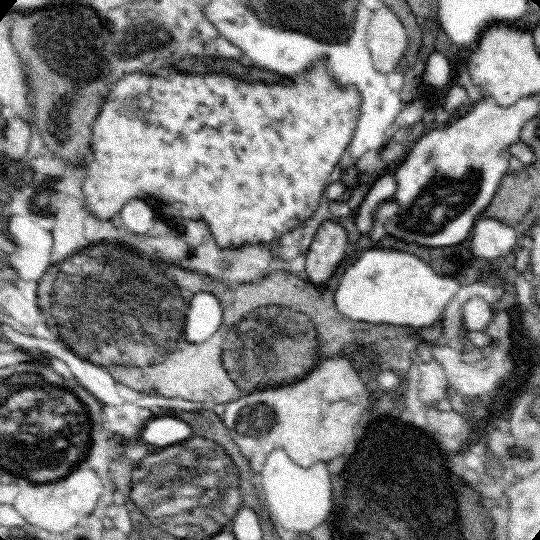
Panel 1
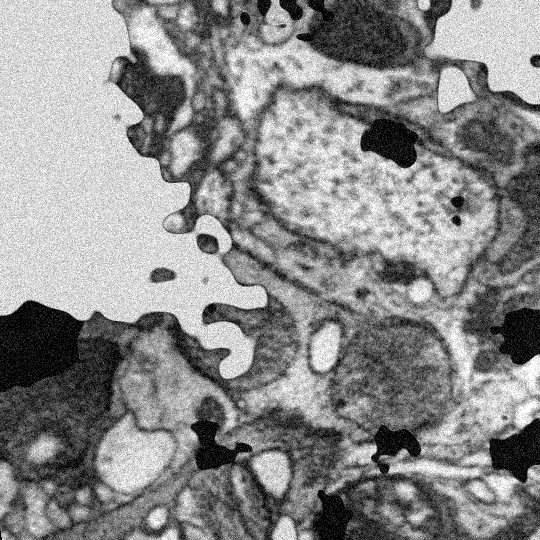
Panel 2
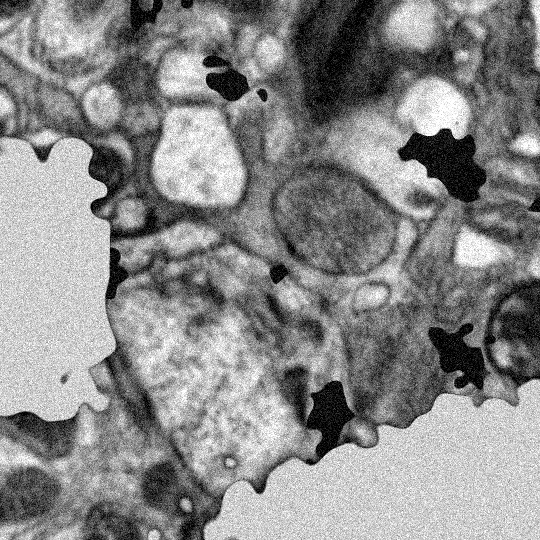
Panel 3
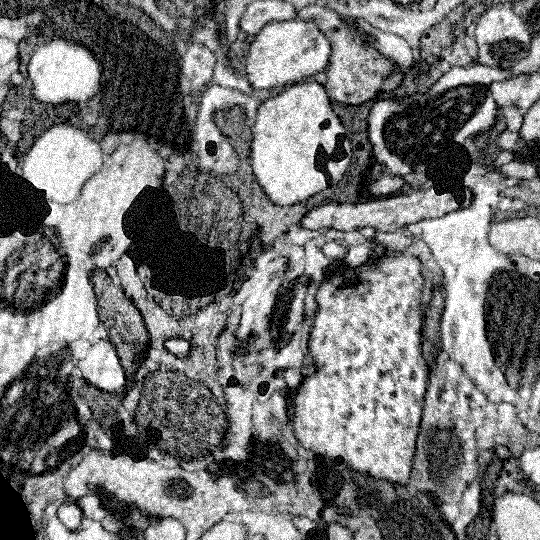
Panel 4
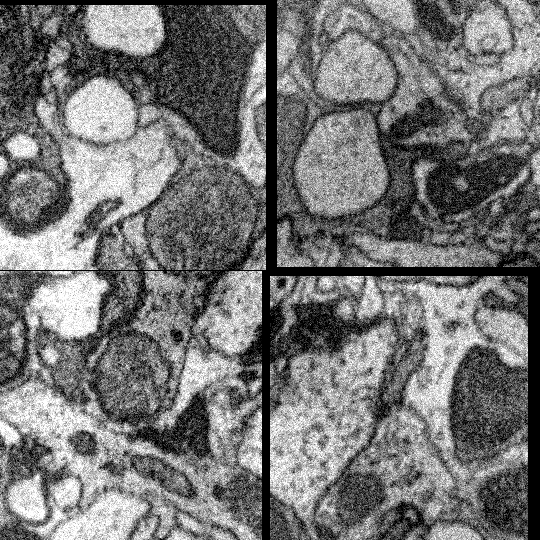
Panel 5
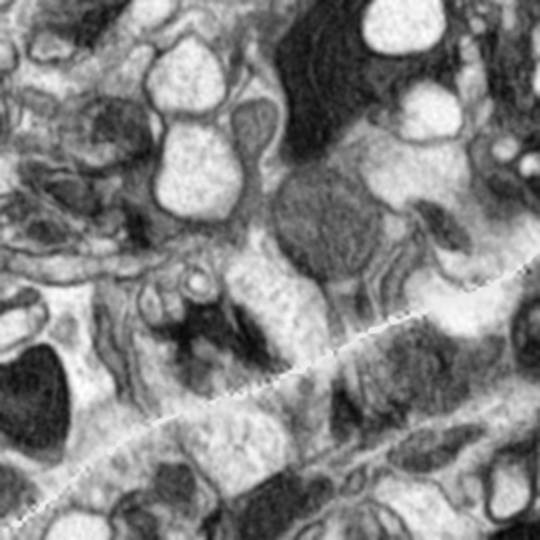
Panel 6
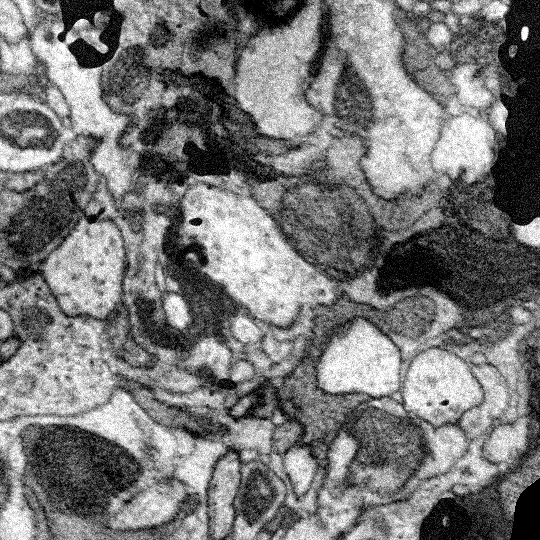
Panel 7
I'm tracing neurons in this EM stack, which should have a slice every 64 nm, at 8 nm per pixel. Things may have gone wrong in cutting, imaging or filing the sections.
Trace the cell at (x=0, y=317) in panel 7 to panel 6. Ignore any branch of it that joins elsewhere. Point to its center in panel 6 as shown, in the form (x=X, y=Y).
(x=158, y=514)

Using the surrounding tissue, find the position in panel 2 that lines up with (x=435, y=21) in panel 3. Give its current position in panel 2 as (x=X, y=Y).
(x=47, y=476)

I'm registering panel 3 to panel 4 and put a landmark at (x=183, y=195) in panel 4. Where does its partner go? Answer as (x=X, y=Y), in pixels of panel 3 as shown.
(x=334, y=184)

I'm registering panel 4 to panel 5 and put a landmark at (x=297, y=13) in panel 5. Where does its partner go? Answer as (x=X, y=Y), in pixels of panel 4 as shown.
(x=203, y=26)

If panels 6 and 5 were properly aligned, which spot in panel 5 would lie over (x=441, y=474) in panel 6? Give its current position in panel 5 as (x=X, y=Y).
(x=96, y=478)

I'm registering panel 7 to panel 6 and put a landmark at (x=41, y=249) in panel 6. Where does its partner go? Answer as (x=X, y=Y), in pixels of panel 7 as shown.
(x=240, y=498)

